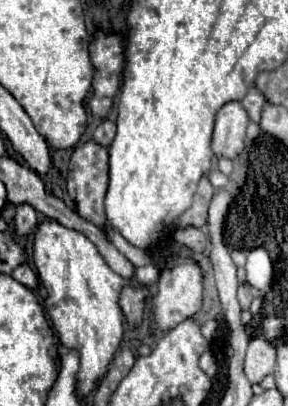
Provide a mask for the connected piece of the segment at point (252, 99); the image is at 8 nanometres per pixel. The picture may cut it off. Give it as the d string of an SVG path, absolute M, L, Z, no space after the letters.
M250 87L250 89L248 89L246 97L242 99L242 105L246 107L246 111L248 111L248 115L250 115L250 121L256 121L256 123L258 123L264 101L266 101L264 95L262 95L256 87Z

